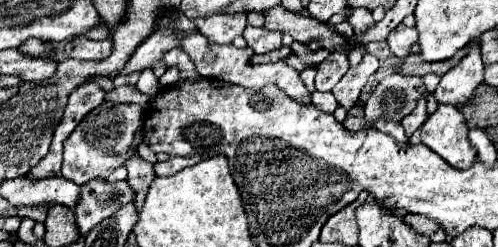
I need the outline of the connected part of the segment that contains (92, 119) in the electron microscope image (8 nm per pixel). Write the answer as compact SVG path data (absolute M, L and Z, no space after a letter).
M104 102L100 108L94 108L86 118L76 126L76 130L64 140L64 162L62 176L74 184L86 184L88 180L102 178L106 180L116 168L120 168L134 142L136 130L144 124L144 110L138 104L116 104Z

